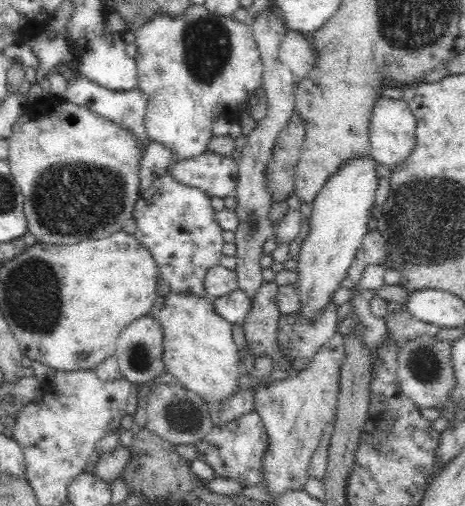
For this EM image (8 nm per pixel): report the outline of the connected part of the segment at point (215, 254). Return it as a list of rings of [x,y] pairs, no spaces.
[[[168,172],[141,192],[133,215],[137,226],[133,235],[148,249],[170,290],[208,298],[204,280],[212,268],[220,265],[225,244],[224,230],[216,222],[210,197],[200,188],[176,183]]]

